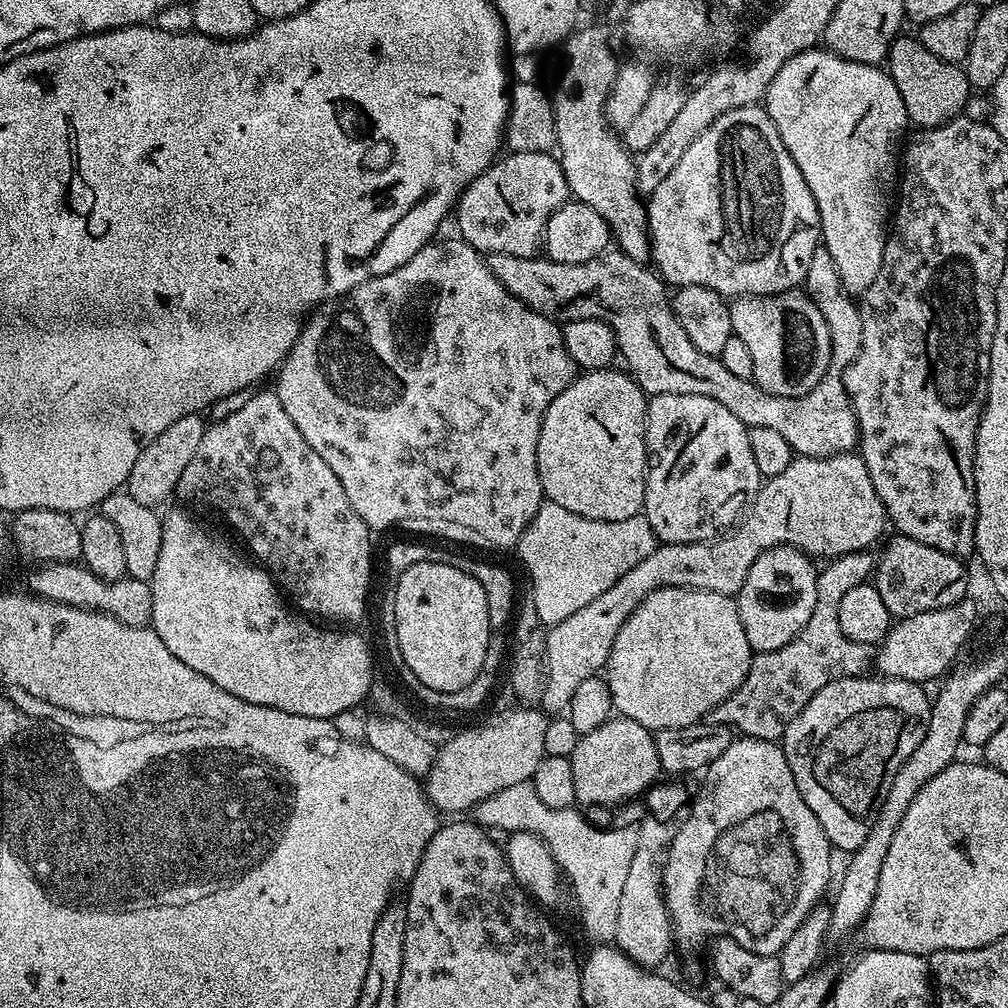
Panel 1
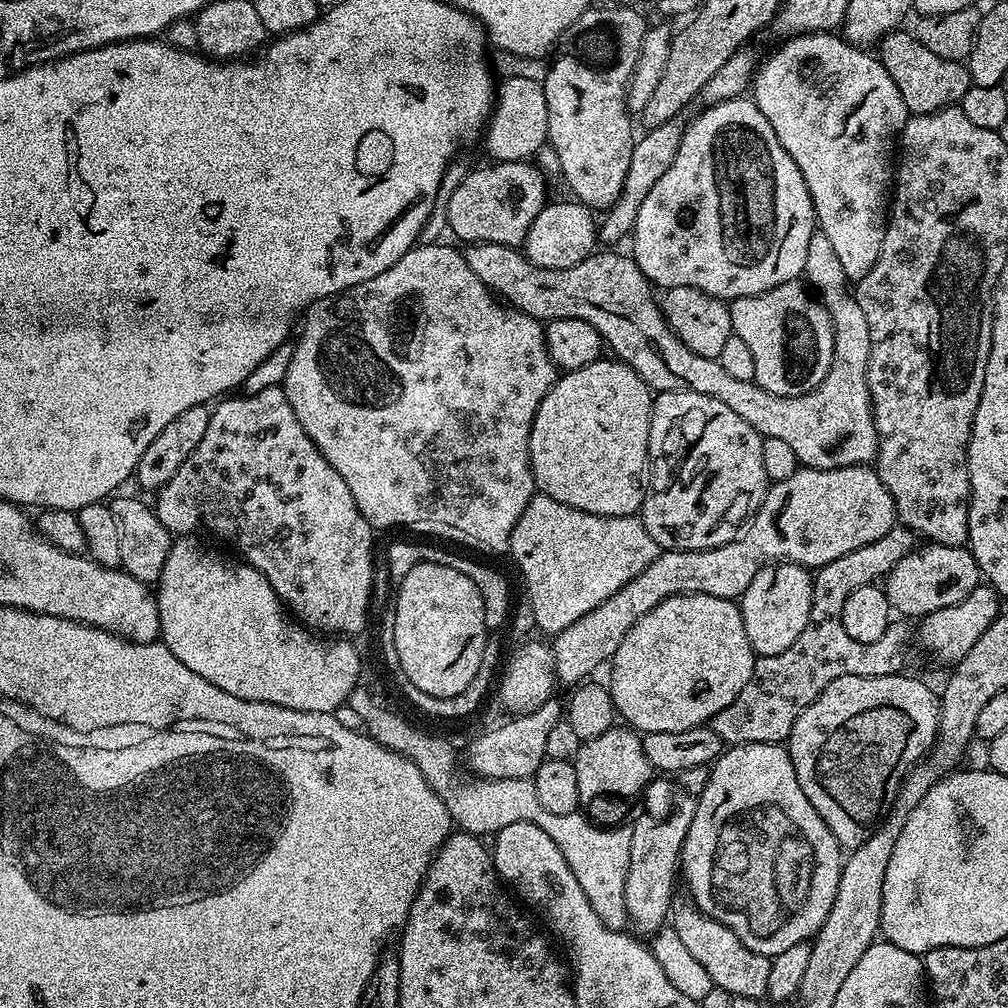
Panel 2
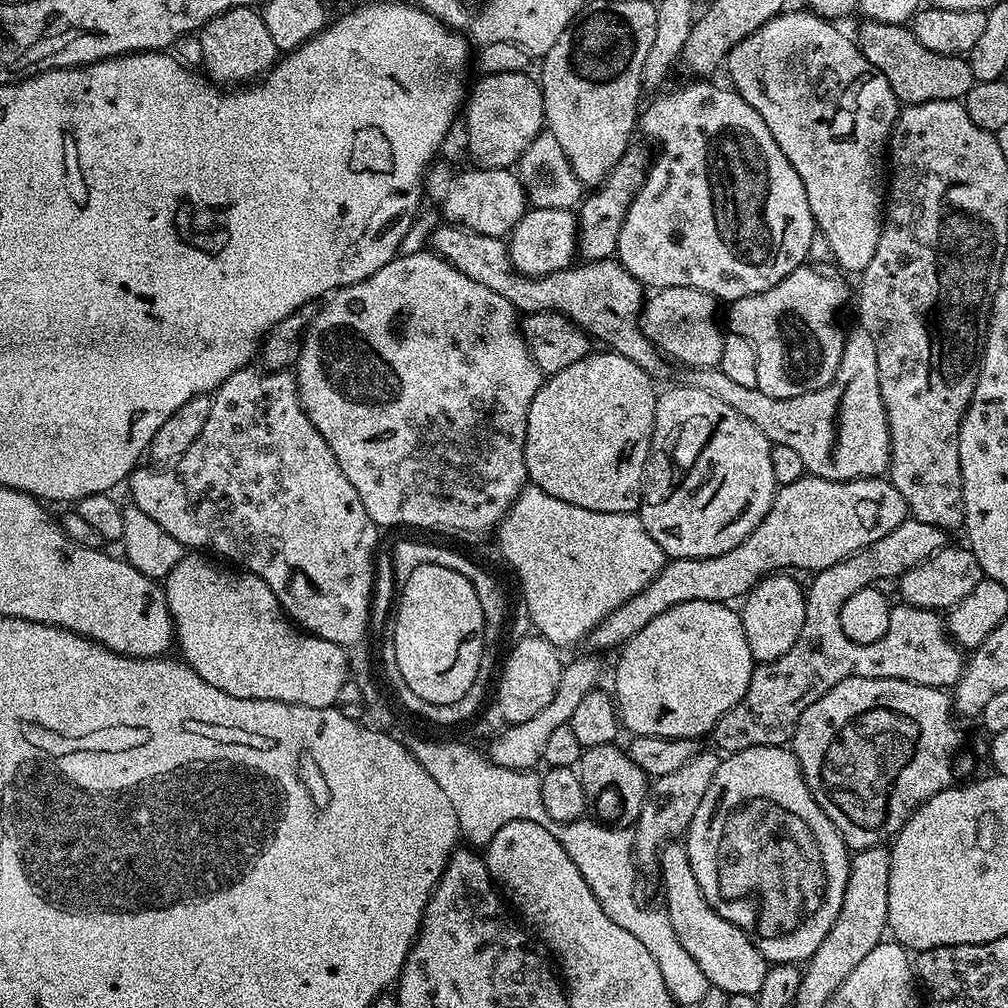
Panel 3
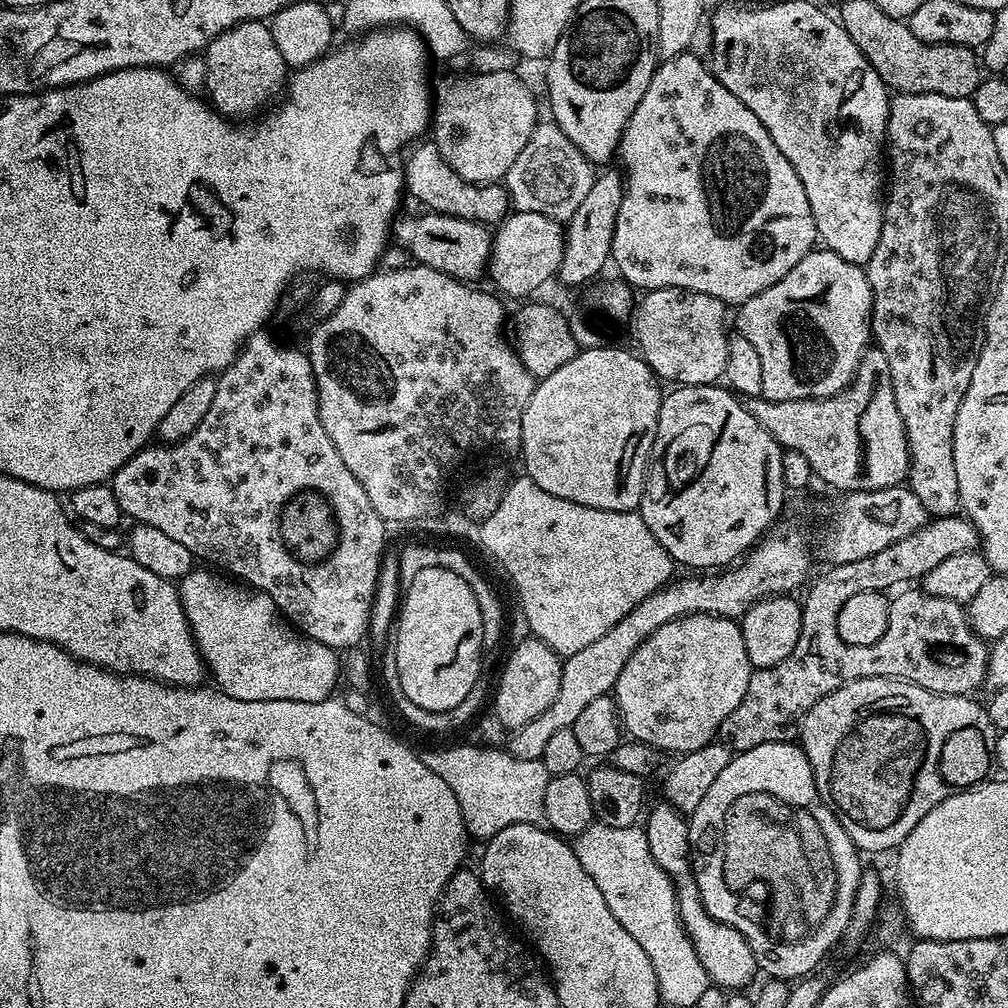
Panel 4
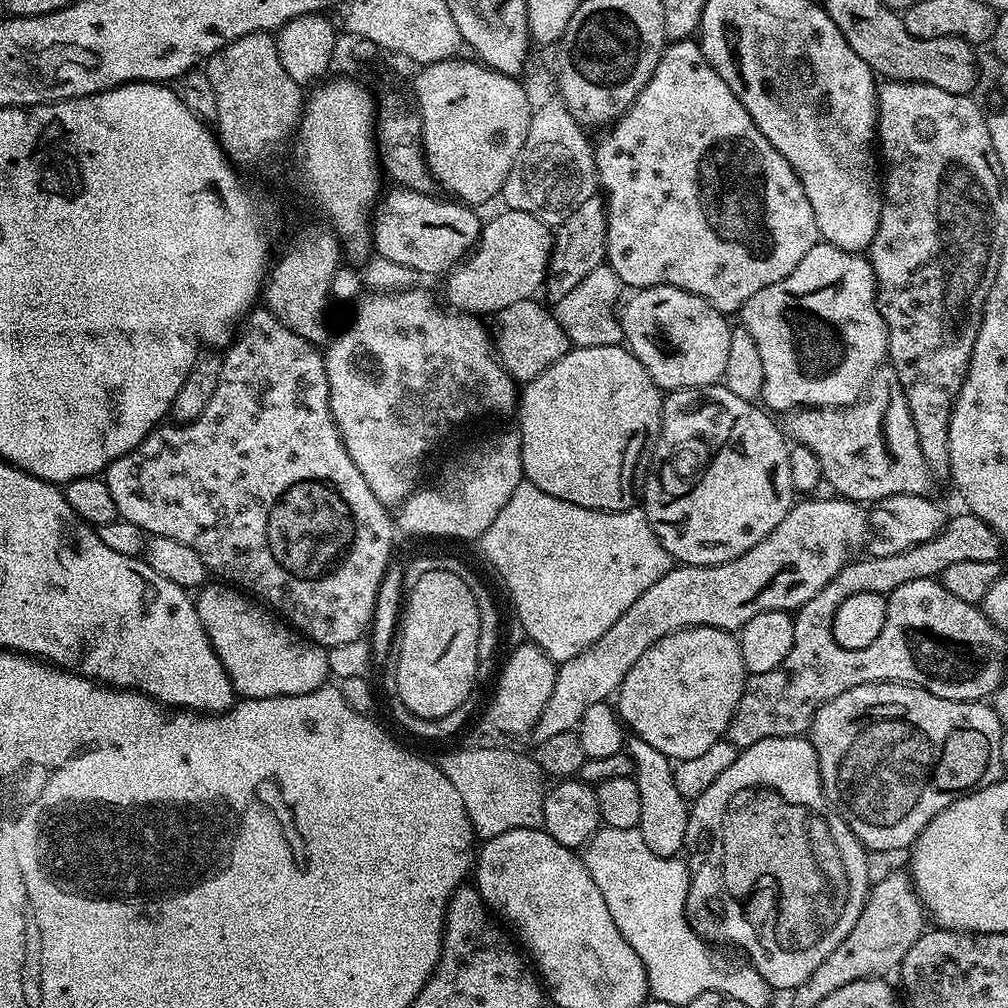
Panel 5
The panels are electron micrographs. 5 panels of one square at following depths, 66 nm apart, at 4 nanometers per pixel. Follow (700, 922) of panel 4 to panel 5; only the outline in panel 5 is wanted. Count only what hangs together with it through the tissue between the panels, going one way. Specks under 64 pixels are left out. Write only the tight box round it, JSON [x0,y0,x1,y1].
[626,735,689,857]

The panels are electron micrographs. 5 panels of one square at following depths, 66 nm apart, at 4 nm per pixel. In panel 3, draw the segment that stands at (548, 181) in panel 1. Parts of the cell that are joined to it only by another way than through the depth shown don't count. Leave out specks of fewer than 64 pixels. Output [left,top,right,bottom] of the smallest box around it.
[426,162,529,237]

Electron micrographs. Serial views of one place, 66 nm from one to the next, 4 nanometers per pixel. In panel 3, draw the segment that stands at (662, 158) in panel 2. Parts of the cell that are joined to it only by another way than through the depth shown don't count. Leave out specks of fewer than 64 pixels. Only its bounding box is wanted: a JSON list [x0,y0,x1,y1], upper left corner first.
[577,144,651,260]

